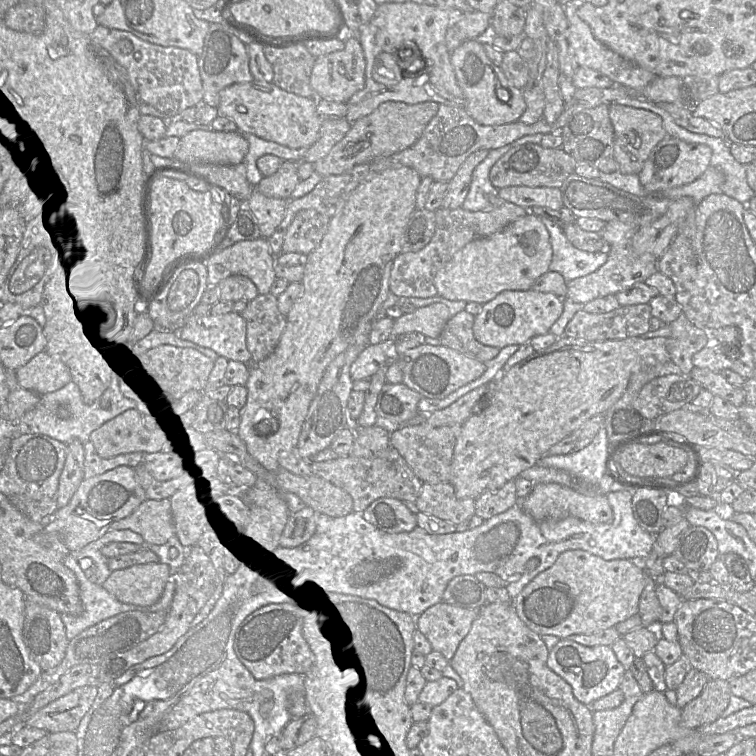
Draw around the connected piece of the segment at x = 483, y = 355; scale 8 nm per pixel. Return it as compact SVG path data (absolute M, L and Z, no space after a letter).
M466 309L451 317L439 337L440 345L486 363L494 359L500 349L481 344L475 339L474 321L475 316L468 313Z

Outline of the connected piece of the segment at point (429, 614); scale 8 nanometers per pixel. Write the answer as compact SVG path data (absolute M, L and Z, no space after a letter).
M439 602L415 617L415 627L429 641L433 651L451 660L478 611Z

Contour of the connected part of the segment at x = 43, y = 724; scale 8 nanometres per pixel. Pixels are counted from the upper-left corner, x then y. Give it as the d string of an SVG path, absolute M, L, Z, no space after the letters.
M96 686L77 688L39 709L24 724L47 733L75 732L96 695Z

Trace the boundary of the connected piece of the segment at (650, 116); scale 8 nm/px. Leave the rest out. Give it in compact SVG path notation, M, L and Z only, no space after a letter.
M616 103L609 105L609 117L614 128L614 158L623 174L637 174L656 145L667 135L662 118L651 111Z

